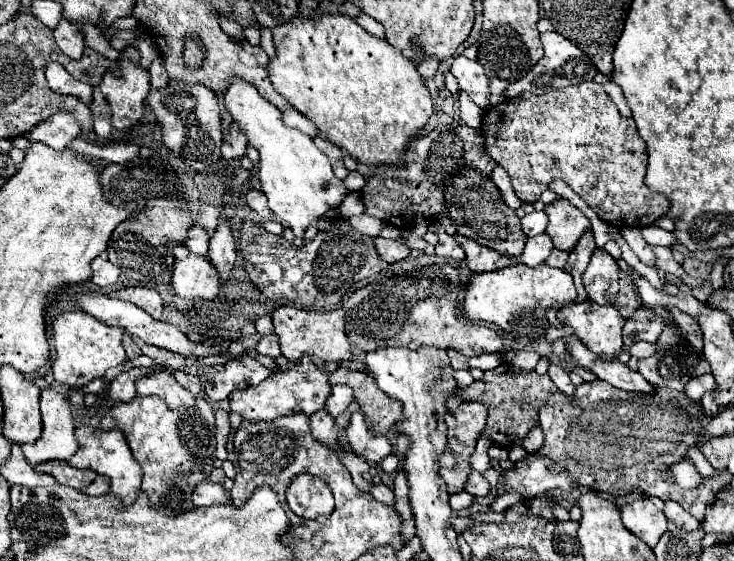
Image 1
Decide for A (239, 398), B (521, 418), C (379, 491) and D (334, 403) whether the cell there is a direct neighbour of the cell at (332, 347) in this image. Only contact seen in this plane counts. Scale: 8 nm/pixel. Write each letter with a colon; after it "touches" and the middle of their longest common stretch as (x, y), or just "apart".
A: touches (317, 364)
B: apart
C: apart
D: apart

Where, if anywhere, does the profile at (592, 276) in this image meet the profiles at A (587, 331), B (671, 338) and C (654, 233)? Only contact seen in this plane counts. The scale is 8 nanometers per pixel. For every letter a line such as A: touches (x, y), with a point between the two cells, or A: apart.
A: touches (597, 303)
B: apart
C: apart

